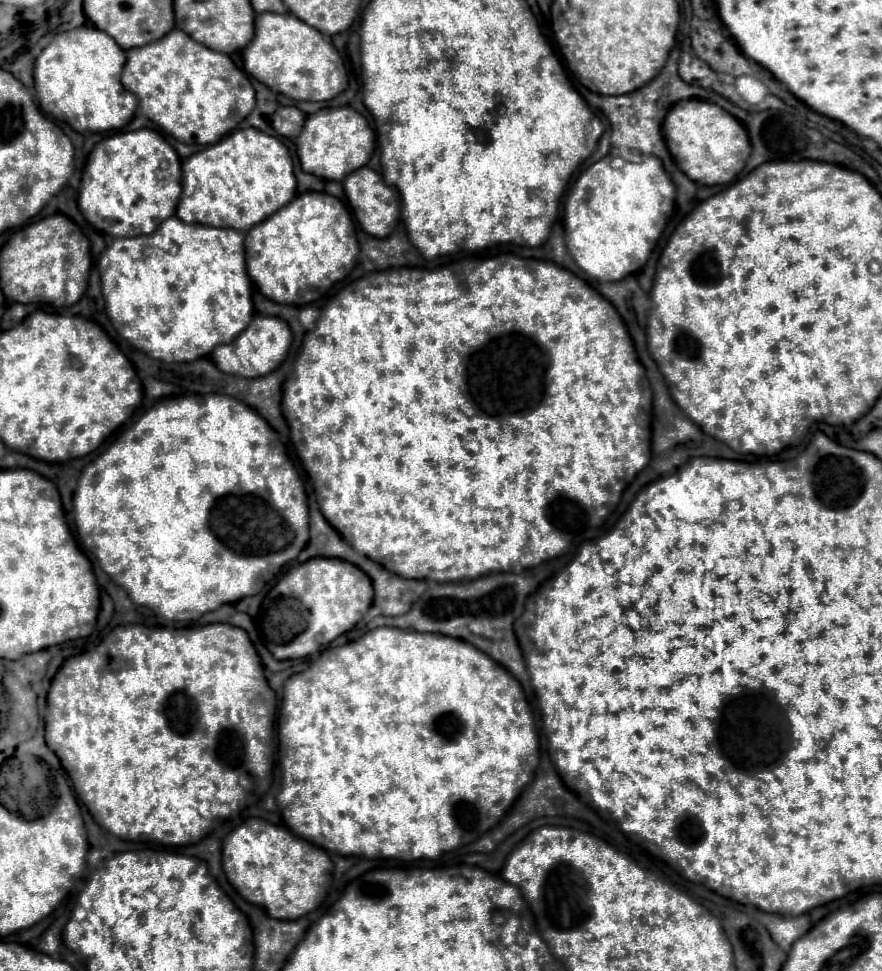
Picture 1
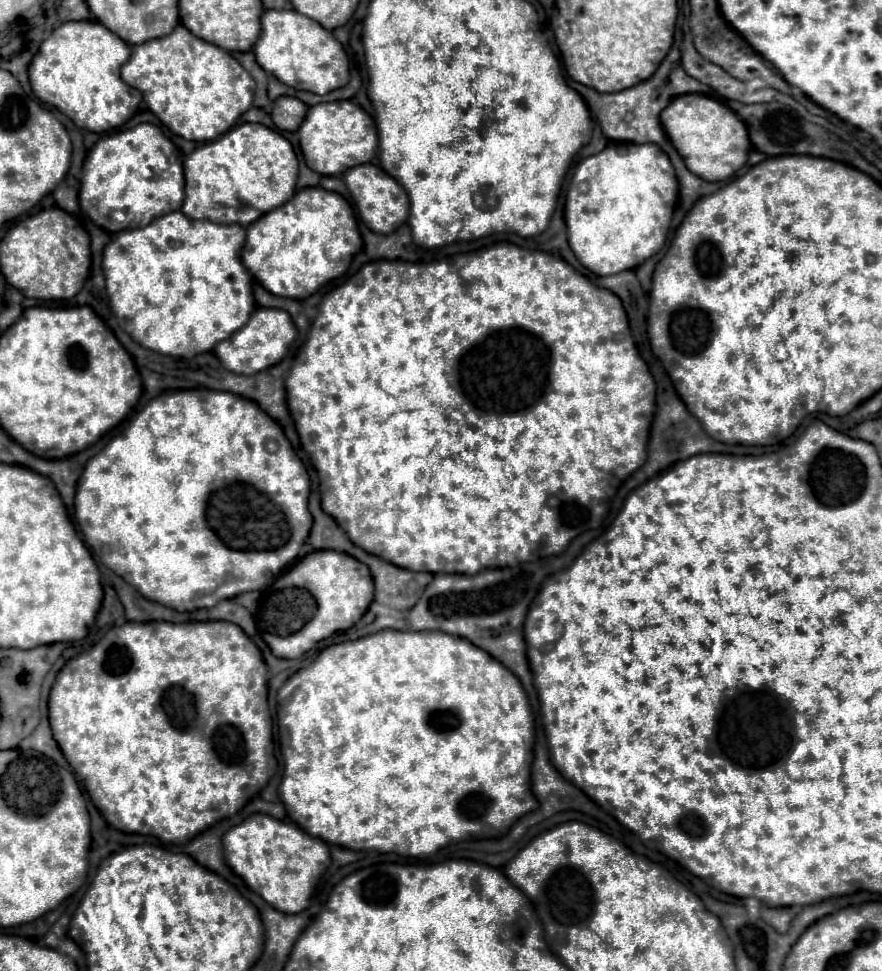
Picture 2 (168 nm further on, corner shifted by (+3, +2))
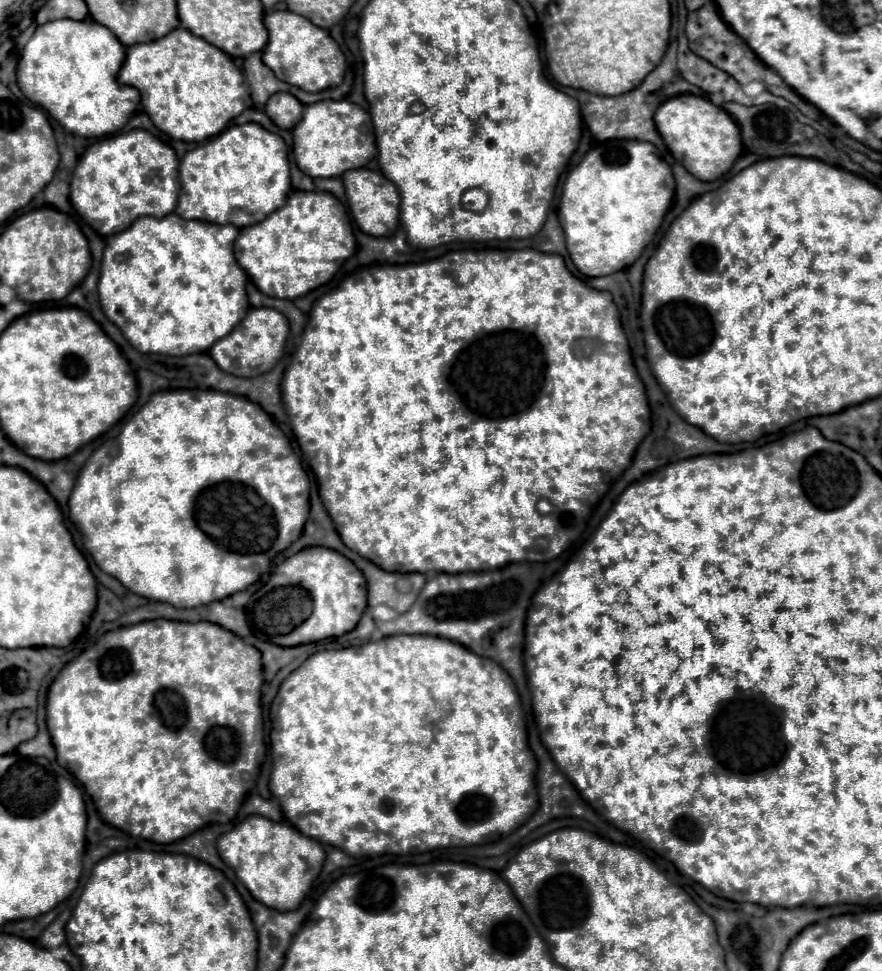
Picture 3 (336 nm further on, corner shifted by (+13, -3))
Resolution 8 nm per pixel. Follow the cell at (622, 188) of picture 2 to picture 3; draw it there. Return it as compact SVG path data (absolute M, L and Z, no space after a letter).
M614 139L590 149L588 155L568 173L558 209L566 249L576 269L586 277L602 277L630 267L658 233L672 197L674 177L670 165L658 155L658 149L652 143Z

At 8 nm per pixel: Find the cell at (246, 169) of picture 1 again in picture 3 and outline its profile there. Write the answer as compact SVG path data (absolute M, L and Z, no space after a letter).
M258 123L230 125L214 139L188 151L178 171L182 193L178 197L176 215L184 219L246 227L260 223L282 207L290 193L286 143Z

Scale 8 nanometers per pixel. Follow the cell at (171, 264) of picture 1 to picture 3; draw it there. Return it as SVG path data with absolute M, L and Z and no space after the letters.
M176 213L162 219L140 217L126 231L110 237L100 269L98 295L104 315L124 333L134 349L140 353L160 353L184 357L204 353L228 335L248 311L246 273L234 259L234 241L238 227L212 225L202 221L186 221Z

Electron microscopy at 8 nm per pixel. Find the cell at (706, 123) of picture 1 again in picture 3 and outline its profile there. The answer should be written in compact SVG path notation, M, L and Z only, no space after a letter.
M676 95L668 99L658 107L654 123L674 159L680 161L686 171L700 181L720 179L730 171L732 163L742 151L740 129L736 127L736 123L732 123L732 117L722 107L712 105L706 97Z

